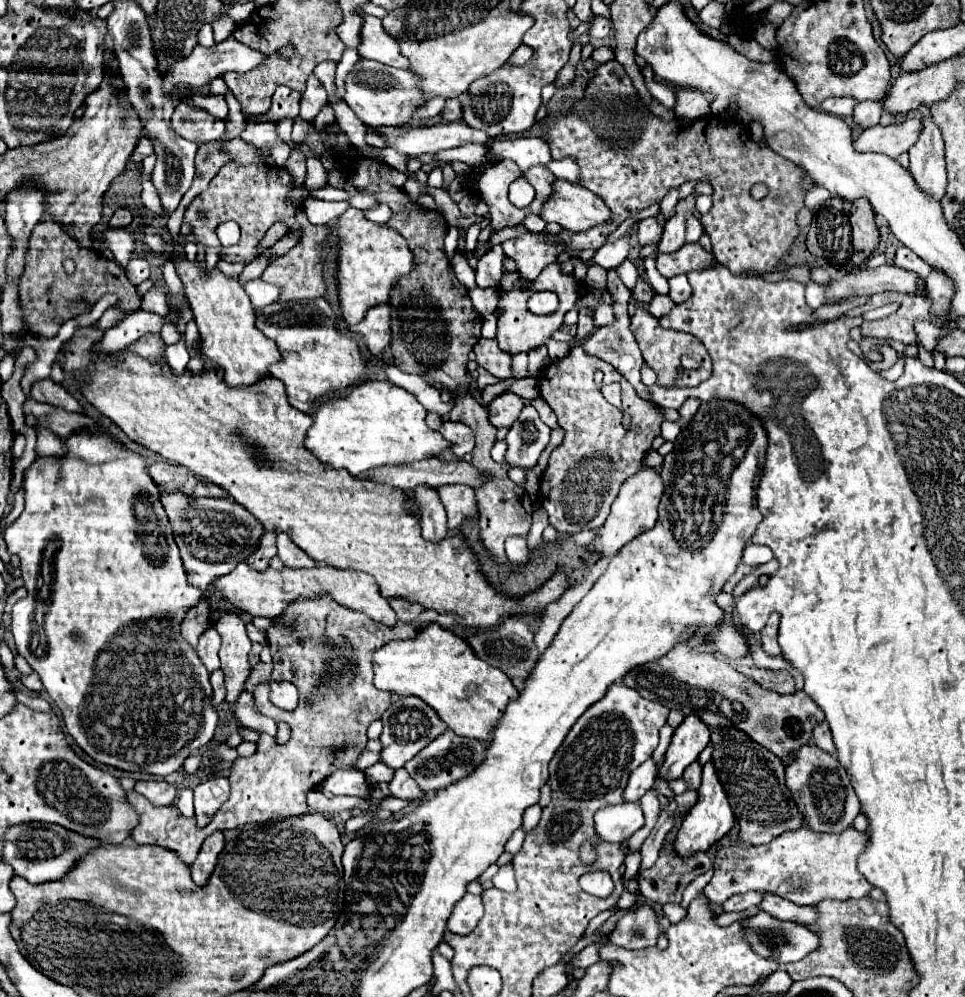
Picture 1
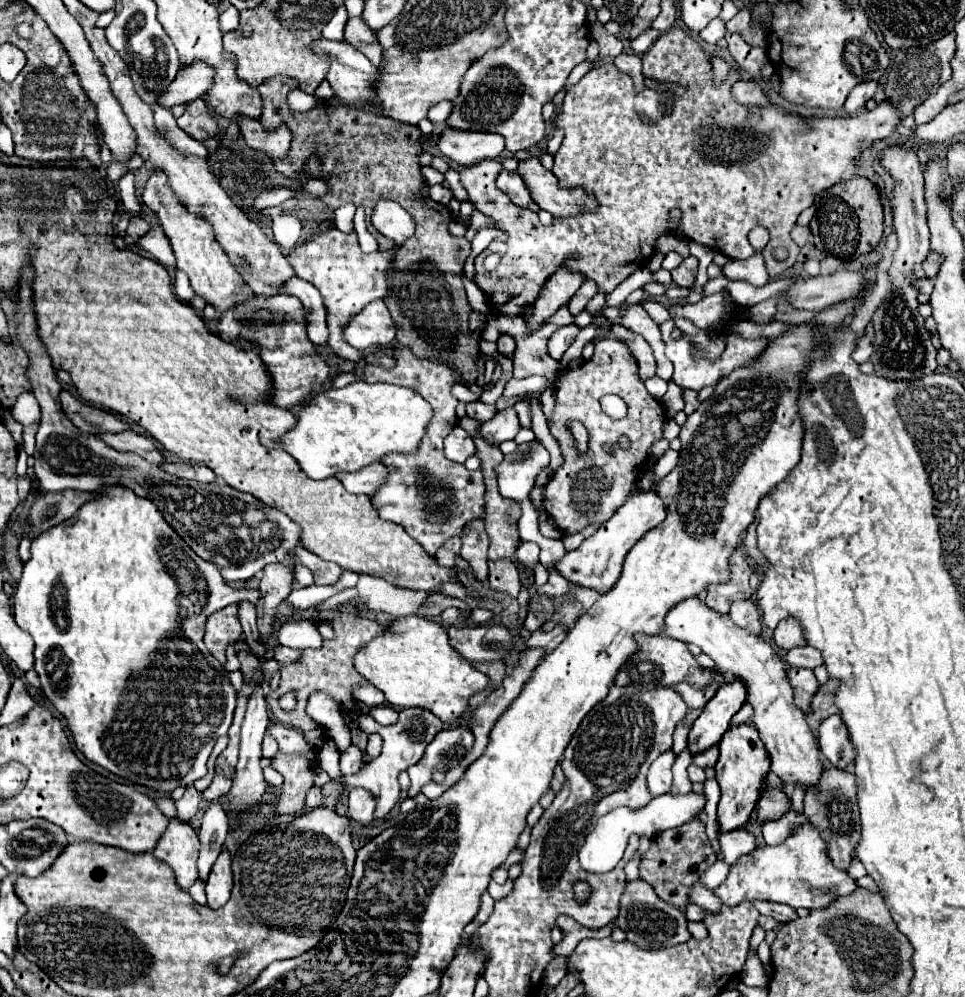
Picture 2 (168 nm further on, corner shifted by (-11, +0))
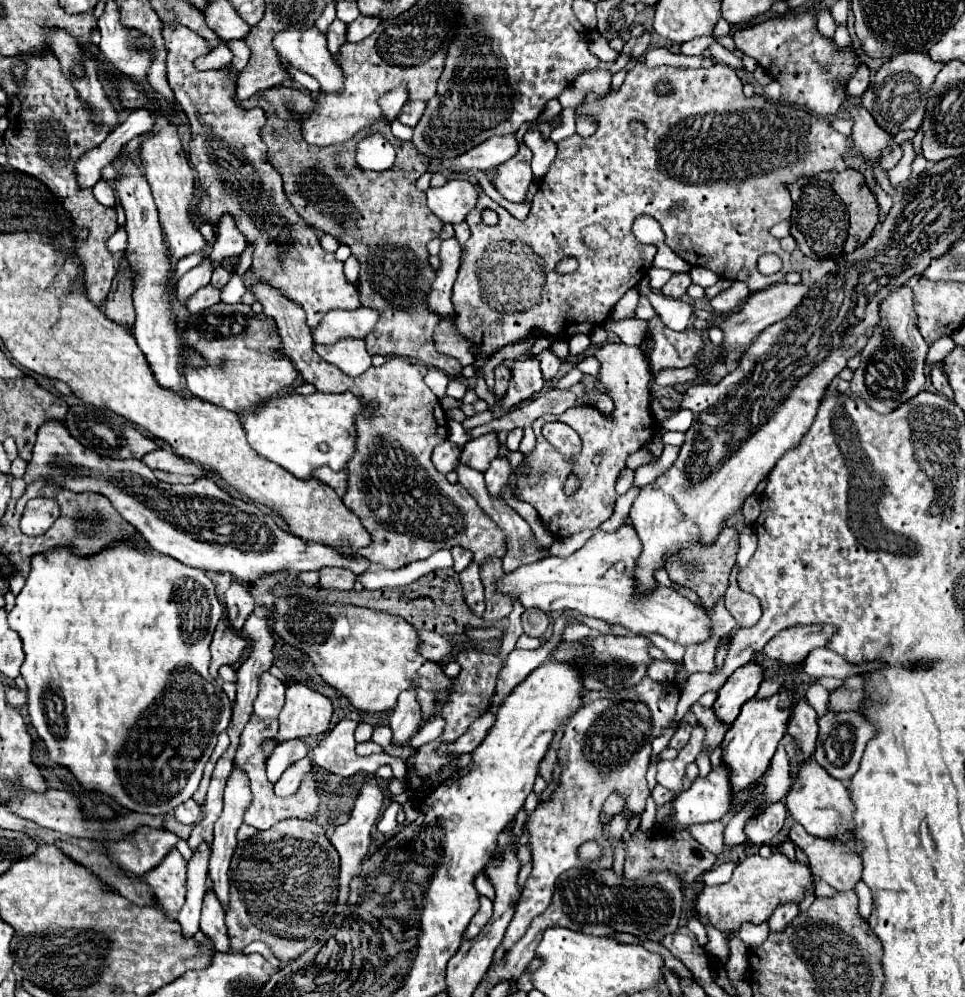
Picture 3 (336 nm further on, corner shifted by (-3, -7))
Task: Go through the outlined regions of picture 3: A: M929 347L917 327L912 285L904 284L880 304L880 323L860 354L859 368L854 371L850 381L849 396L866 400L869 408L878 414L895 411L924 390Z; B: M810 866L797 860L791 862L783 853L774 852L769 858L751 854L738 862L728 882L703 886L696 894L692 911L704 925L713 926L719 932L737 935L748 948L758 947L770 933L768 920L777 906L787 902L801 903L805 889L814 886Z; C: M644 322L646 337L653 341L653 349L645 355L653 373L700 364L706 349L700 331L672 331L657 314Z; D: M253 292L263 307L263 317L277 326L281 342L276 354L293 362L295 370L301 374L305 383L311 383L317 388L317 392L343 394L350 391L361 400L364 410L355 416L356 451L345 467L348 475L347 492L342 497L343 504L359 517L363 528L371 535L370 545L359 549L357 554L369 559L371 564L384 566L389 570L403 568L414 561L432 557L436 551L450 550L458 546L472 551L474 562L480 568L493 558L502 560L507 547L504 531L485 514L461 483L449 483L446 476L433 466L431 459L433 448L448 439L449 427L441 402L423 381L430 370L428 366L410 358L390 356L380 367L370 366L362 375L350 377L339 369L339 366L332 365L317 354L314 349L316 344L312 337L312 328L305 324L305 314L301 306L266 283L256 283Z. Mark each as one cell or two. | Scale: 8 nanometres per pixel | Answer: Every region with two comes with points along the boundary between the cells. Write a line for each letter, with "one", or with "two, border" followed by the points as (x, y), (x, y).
A: one
B: two, border (766, 921), (759, 924), (744, 923), (738, 929), (737, 934)
C: one
D: one

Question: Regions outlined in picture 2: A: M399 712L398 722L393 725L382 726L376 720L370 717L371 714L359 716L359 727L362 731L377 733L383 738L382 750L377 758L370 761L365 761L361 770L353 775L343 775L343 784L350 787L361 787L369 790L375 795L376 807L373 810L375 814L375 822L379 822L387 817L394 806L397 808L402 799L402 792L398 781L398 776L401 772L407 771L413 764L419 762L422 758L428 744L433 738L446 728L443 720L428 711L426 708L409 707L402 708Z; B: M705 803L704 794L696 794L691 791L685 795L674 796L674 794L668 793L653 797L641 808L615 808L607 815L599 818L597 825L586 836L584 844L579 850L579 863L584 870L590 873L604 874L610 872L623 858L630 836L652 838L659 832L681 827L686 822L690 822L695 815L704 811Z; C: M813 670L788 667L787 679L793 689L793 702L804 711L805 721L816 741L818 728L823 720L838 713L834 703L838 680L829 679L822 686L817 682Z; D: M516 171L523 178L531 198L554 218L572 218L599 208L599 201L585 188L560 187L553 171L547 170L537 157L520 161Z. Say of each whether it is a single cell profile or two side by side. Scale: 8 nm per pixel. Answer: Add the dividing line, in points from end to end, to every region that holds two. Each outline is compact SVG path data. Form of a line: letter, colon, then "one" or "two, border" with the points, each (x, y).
A: one
B: one
C: two, border (820, 686), (810, 697), (809, 705), (805, 712)
D: one

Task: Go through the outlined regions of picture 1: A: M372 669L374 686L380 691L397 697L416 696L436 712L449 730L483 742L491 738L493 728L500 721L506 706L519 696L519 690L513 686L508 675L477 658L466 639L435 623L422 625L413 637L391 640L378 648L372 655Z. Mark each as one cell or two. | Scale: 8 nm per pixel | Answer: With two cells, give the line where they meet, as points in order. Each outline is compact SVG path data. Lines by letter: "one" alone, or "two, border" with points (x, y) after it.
A: one

